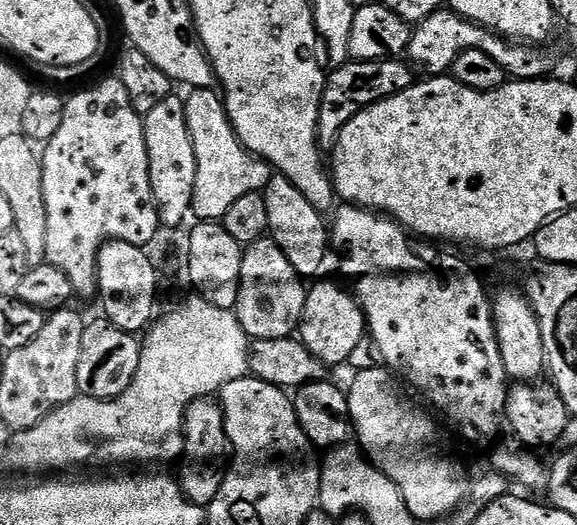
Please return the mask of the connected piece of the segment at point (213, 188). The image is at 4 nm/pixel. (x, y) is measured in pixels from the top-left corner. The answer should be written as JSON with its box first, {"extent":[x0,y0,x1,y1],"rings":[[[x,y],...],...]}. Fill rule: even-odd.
{"extent":[183,88,274,222],"rings":[[[192,88],[188,94],[183,97],[186,130],[190,130],[190,142],[194,142],[194,162],[198,162],[191,215],[200,222],[220,222],[237,198],[251,192],[263,193],[264,187],[273,178],[274,169],[242,146],[219,91]]]}

